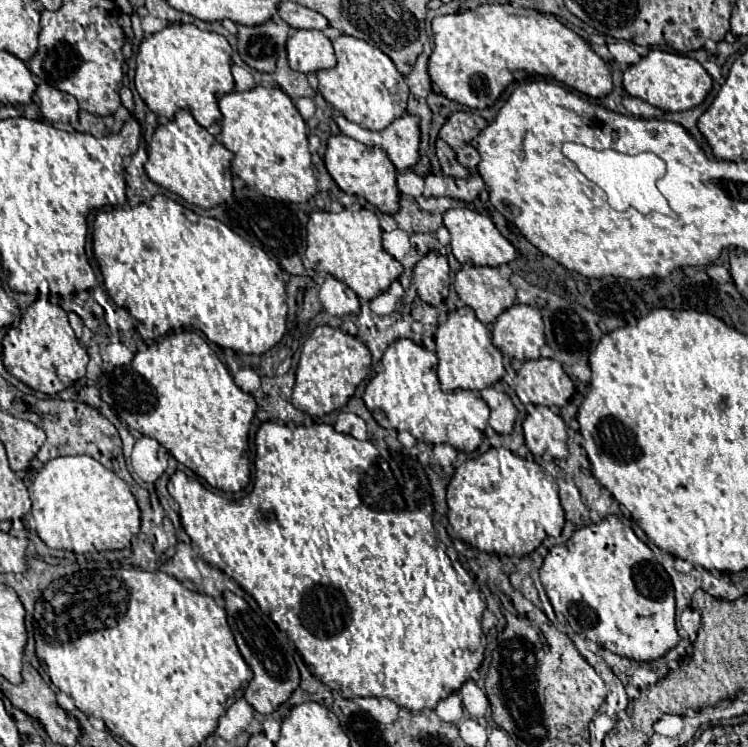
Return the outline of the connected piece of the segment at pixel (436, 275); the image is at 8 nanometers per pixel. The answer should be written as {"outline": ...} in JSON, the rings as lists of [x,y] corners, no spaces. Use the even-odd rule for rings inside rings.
{"outline":[[[430,251],[426,257],[422,257],[414,267],[412,281],[418,289],[418,295],[426,303],[438,307],[448,297],[450,285],[450,267],[446,255]]]}

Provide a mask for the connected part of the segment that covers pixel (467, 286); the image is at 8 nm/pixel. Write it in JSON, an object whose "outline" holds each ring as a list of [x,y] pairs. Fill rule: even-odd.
{"outline":[[[466,265],[456,273],[454,289],[458,297],[474,309],[482,323],[494,323],[502,311],[514,305],[516,289],[496,267]]]}

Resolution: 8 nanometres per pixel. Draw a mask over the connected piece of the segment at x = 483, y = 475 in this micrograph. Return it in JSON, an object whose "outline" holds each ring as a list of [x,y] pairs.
{"outline":[[[492,447],[456,467],[446,503],[449,534],[484,553],[524,557],[548,537],[548,531],[556,537],[564,527],[564,509],[554,477],[534,459],[514,455],[502,447]]]}

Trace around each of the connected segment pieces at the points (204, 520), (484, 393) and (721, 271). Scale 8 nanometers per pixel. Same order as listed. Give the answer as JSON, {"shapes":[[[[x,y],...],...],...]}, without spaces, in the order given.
{"shapes":[[[[268,421],[268,423],[264,423],[264,425],[258,429],[256,441],[254,441],[254,443],[256,443],[256,461],[254,461],[254,465],[256,465],[256,483],[254,483],[252,492],[246,495],[244,499],[236,501],[236,503],[226,501],[226,497],[222,493],[216,493],[210,491],[210,489],[206,489],[198,479],[188,479],[188,475],[182,473],[182,471],[176,471],[176,473],[170,477],[170,481],[168,481],[168,491],[170,491],[170,495],[174,497],[174,501],[178,503],[178,507],[180,507],[178,513],[180,513],[182,527],[184,527],[184,531],[188,533],[188,537],[192,539],[192,543],[200,549],[202,559],[204,559],[206,563],[210,563],[210,565],[222,569],[224,573],[228,573],[234,581],[240,583],[240,587],[242,587],[246,593],[250,593],[250,595],[256,599],[256,603],[260,605],[260,609],[262,609],[264,613],[268,613],[270,619],[280,627],[280,631],[284,631],[284,633],[292,639],[292,643],[296,645],[296,649],[302,653],[304,661],[310,665],[312,673],[314,673],[324,685],[328,685],[334,693],[338,693],[338,695],[342,695],[342,697],[346,697],[346,699],[352,699],[352,697],[388,697],[388,699],[392,699],[398,707],[404,707],[404,709],[414,711],[414,713],[418,713],[418,711],[422,711],[422,709],[434,709],[436,703],[438,703],[440,699],[444,699],[444,697],[448,697],[450,693],[458,691],[458,689],[462,687],[462,683],[468,681],[470,673],[476,671],[476,669],[480,667],[482,659],[484,659],[484,647],[482,647],[482,613],[484,613],[484,609],[486,609],[486,603],[484,603],[484,599],[480,597],[480,589],[478,589],[476,581],[470,577],[470,572],[459,562],[450,561],[450,557],[446,555],[444,543],[442,543],[442,541],[438,539],[438,535],[436,535],[434,521],[432,521],[432,515],[434,515],[432,485],[430,485],[430,477],[428,477],[424,465],[422,465],[418,459],[408,457],[406,453],[380,451],[378,447],[374,447],[372,441],[358,441],[358,439],[354,439],[352,435],[338,433],[338,431],[336,431],[332,425],[328,425],[328,423],[316,423],[316,425],[310,425],[310,427],[304,427],[304,425],[288,427],[288,425],[282,425],[282,423],[272,423],[272,421]]],[[[486,387],[480,391],[480,397],[490,407],[490,427],[496,433],[512,433],[514,421],[516,421],[516,407],[510,401],[510,397],[504,391],[498,391],[496,387]]],[[[712,263],[712,265],[706,267],[706,273],[708,273],[710,279],[714,279],[714,281],[718,281],[718,283],[722,283],[722,281],[730,281],[730,273],[728,273],[728,269],[726,269],[724,265],[716,265],[716,263]]]]}

